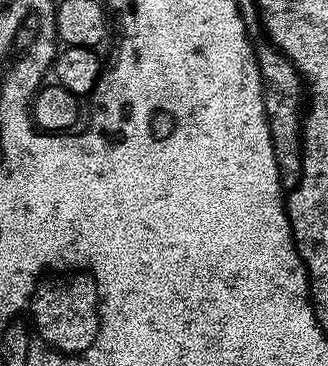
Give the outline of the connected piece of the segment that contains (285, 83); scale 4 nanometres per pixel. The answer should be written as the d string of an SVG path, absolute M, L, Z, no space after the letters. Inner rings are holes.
M261 43L255 49L260 81L264 84L264 109L276 151L280 187L291 190L300 180L300 134L302 105L306 100L306 85L296 67L273 44Z

